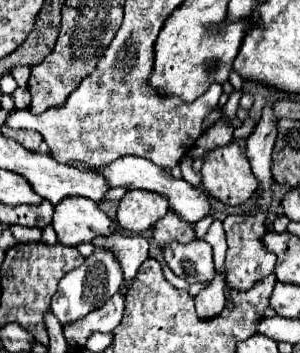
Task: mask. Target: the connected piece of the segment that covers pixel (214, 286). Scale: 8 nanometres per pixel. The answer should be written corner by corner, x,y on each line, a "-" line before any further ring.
216,274
214,282
206,290
196,294
194,298
200,298
196,310
202,320
206,320
210,316
218,316
224,308
224,302
220,300
220,298
224,298
224,278
220,274

